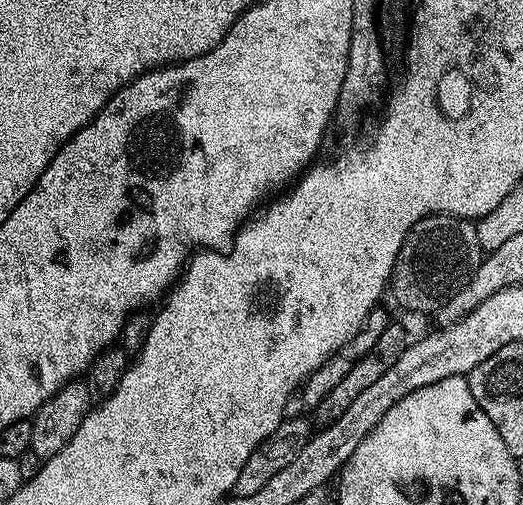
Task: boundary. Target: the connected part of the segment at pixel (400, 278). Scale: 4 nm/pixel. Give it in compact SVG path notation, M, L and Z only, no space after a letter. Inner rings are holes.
M427 215L421 221L417 221L417 225L413 225L413 229L405 237L405 241L399 250L399 256L395 262L395 271L391 274L391 281L389 284L389 295L392 295L401 306L407 311L428 311L434 313L438 311L439 306L444 303L449 297L453 297L465 284L471 279L471 275L479 267L479 263L483 260L485 252L481 244L478 243L477 227L470 219L459 219L456 215Z

